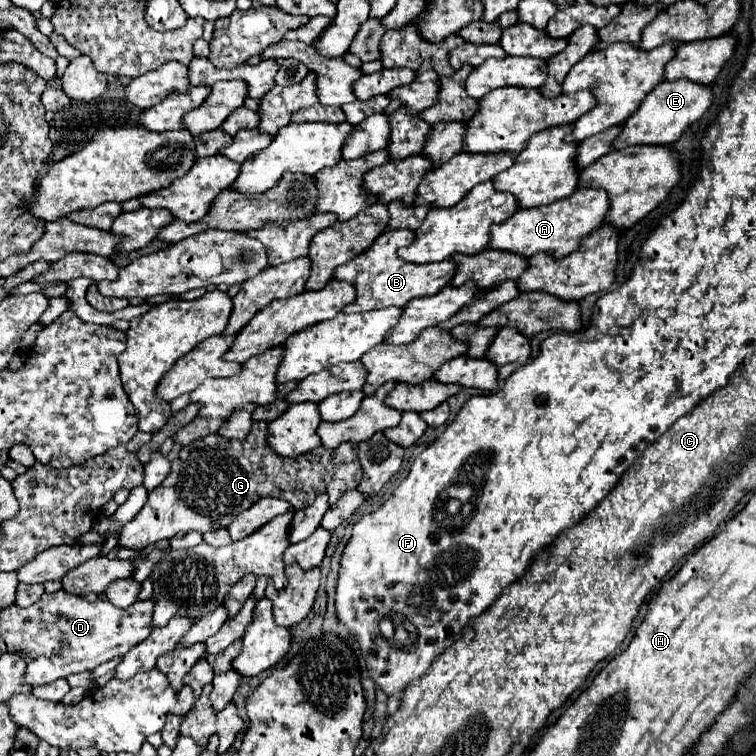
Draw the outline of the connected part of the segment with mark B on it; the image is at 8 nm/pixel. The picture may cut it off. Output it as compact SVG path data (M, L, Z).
M387 229L373 241L369 249L365 249L361 255L351 259L351 263L345 263L333 271L331 279L349 281L355 285L355 291L357 291L355 301L347 305L343 313L365 313L365 311L383 309L383 307L405 307L411 299L435 295L445 285L449 285L449 281L453 279L457 271L457 265L451 263L449 259L439 263L417 265L397 257L397 249L407 247L413 241L415 241L415 233L411 229Z

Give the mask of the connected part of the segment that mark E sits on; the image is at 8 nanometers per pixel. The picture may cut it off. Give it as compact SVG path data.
M661 81L639 105L635 113L623 123L619 137L613 141L613 149L631 147L631 145L671 145L675 143L683 131L695 123L711 105L713 91L711 87L697 85L693 81Z

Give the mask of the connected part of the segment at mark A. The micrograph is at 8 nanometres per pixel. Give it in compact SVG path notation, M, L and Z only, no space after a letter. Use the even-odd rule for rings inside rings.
M575 189L571 197L559 199L545 207L519 209L507 221L491 227L489 249L511 251L521 257L531 257L535 253L549 253L561 259L577 249L581 239L593 229L603 225L603 215L609 209L609 199L603 189Z

